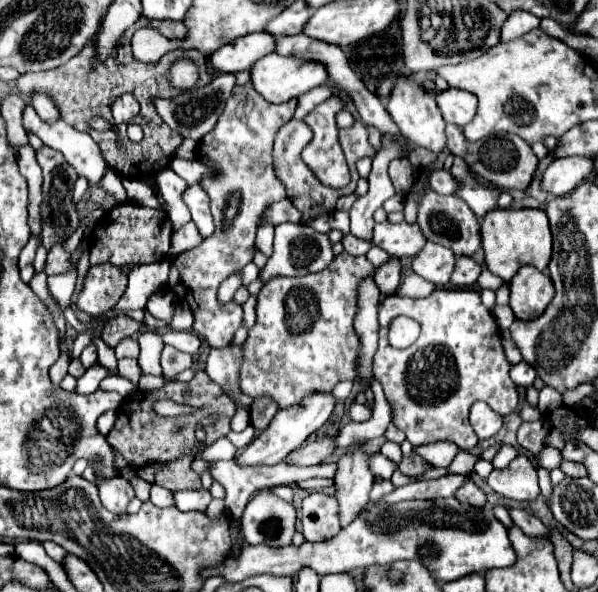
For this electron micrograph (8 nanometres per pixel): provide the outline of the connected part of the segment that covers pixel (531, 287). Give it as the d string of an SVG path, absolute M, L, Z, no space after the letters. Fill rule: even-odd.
M523 266L509 282L509 288L509 304L517 320L539 318L555 296L555 288L549 274L539 272L533 266Z

